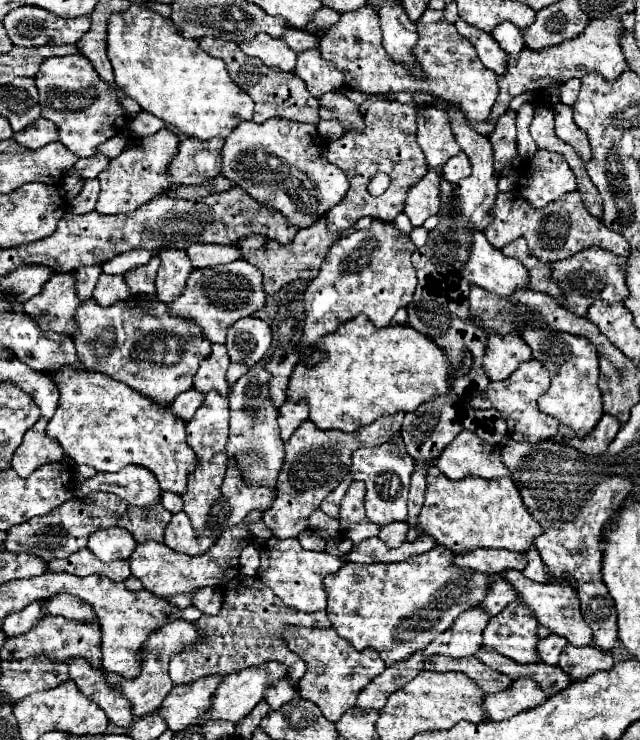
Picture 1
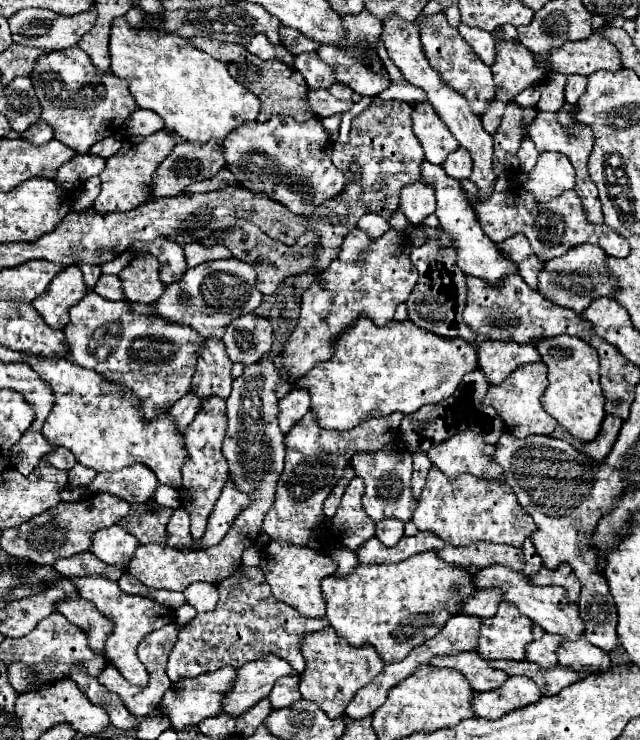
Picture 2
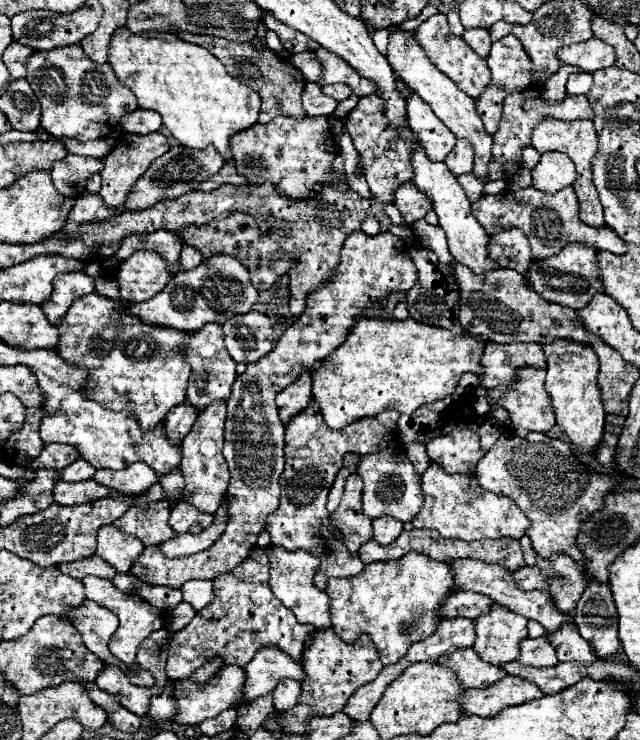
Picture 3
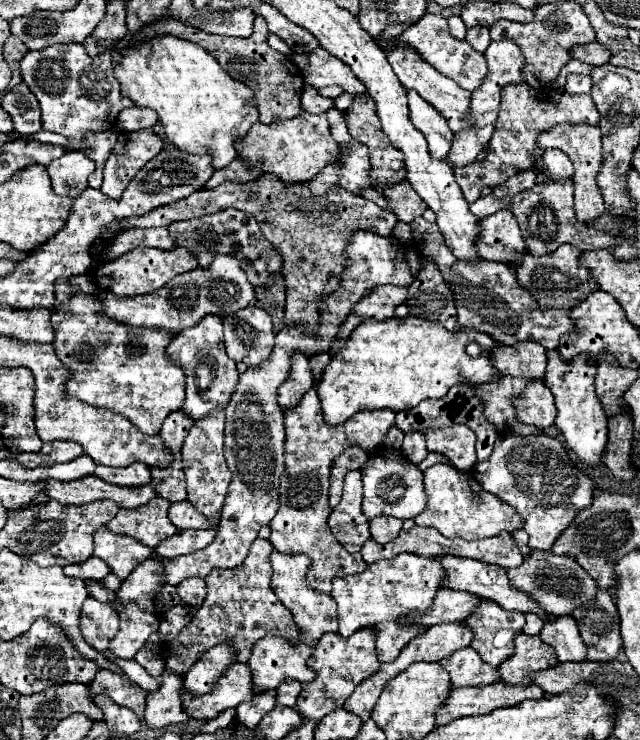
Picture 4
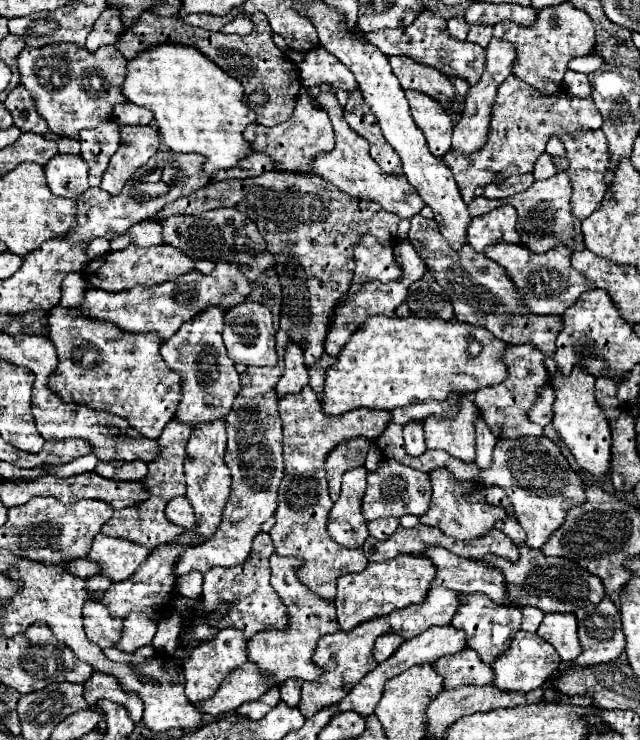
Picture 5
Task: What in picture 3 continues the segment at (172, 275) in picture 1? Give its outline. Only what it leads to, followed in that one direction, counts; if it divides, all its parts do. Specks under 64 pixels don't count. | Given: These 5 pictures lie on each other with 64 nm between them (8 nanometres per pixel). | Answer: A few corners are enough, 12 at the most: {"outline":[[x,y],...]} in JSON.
{"outline":[[170,232],[130,236],[116,254],[126,260],[136,250],[154,250],[180,272],[182,242]]}

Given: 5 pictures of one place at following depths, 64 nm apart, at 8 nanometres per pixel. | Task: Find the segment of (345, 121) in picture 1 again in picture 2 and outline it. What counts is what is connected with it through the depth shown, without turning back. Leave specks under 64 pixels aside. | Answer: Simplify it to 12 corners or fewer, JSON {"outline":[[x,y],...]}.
{"outline":[[310,90],[308,104],[318,118],[344,114],[352,100],[334,98],[328,90]]}

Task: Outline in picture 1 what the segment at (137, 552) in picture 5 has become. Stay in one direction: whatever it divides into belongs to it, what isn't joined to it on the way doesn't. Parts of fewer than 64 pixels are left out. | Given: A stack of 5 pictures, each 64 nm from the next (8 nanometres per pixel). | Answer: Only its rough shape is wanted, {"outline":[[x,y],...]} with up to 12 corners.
{"outline":[[124,528],[96,530],[88,548],[102,562],[128,560],[136,540]]}

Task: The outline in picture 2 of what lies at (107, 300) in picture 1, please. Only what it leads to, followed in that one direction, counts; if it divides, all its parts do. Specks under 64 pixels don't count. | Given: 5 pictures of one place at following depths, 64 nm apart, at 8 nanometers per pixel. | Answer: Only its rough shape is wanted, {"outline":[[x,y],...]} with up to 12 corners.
{"outline":[[112,274],[98,278],[94,292],[112,302],[124,298],[120,278]]}

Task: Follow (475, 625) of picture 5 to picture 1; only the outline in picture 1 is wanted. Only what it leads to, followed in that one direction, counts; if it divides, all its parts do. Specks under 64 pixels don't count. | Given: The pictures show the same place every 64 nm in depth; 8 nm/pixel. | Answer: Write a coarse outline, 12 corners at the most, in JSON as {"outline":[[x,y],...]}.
{"outline":[[508,604],[484,630],[484,648],[518,662],[538,658],[538,620]]}

